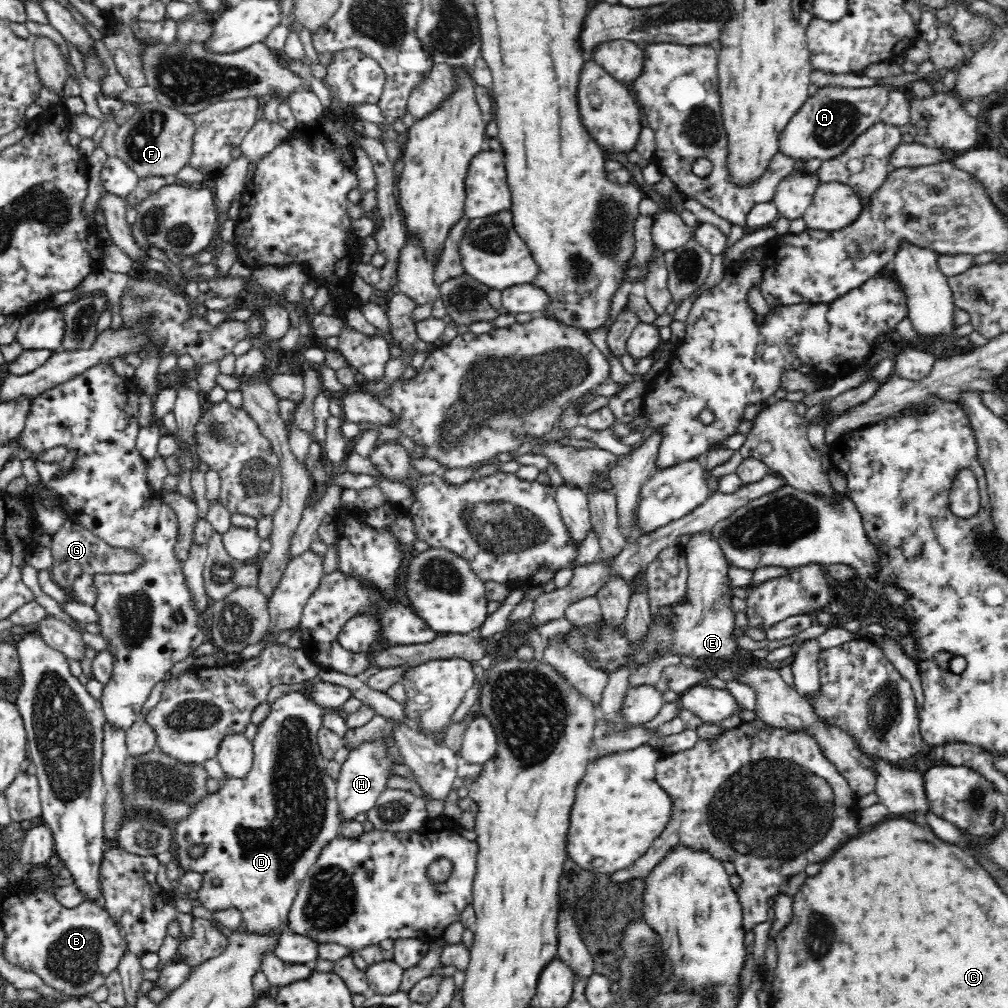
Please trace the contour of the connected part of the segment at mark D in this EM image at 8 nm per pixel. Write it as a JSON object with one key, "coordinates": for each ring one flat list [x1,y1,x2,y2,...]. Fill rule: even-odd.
{"coordinates":[[292,690,276,698,253,740,255,753,248,776,220,782,220,792,210,795,189,819,173,829,170,846,173,860,182,870,199,872,203,876,202,886,196,890,201,906,238,911,247,930,266,930,278,926,286,918,322,844,339,835,344,818,337,797,338,785,326,773,328,761,320,754,317,739,324,714,331,711,332,708,318,702,311,690],[195,843,206,845,207,850,201,857,192,859,187,849]]}

